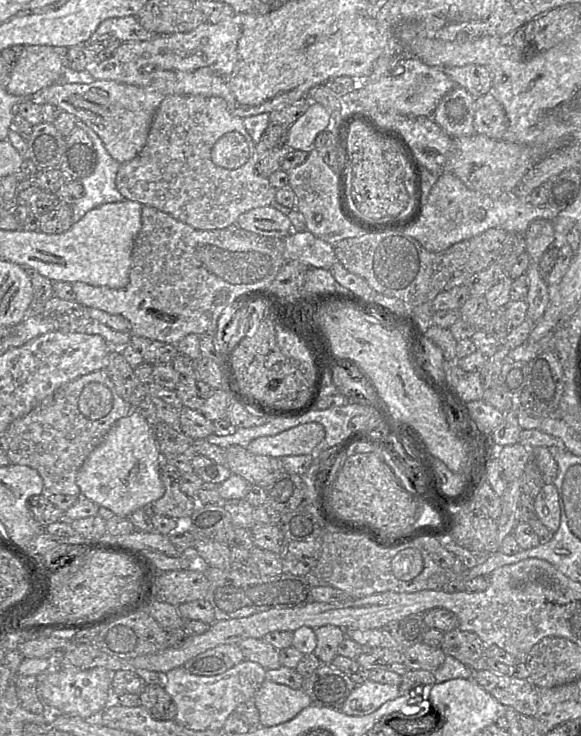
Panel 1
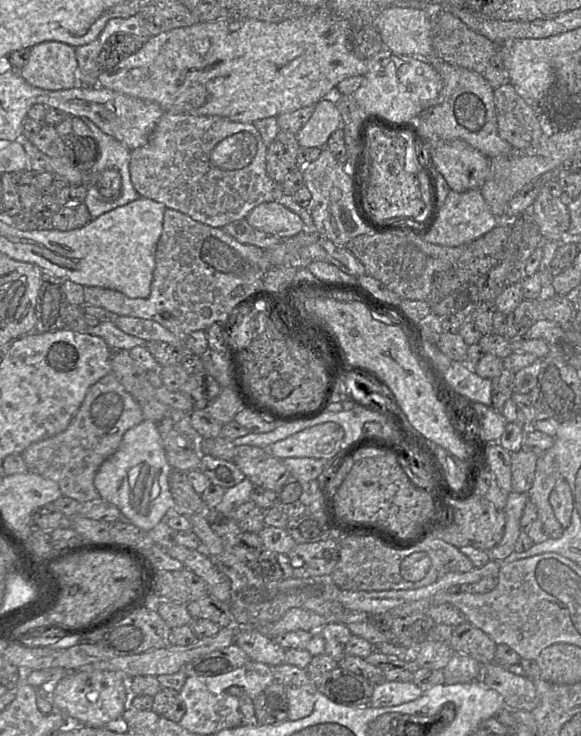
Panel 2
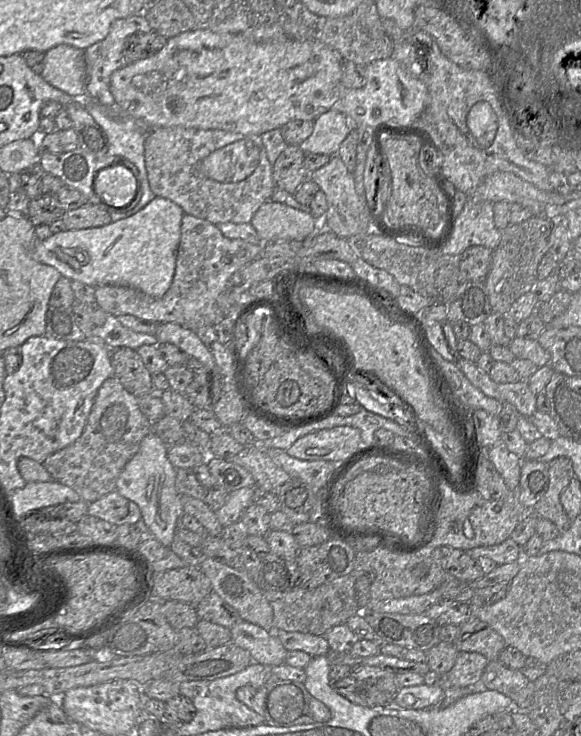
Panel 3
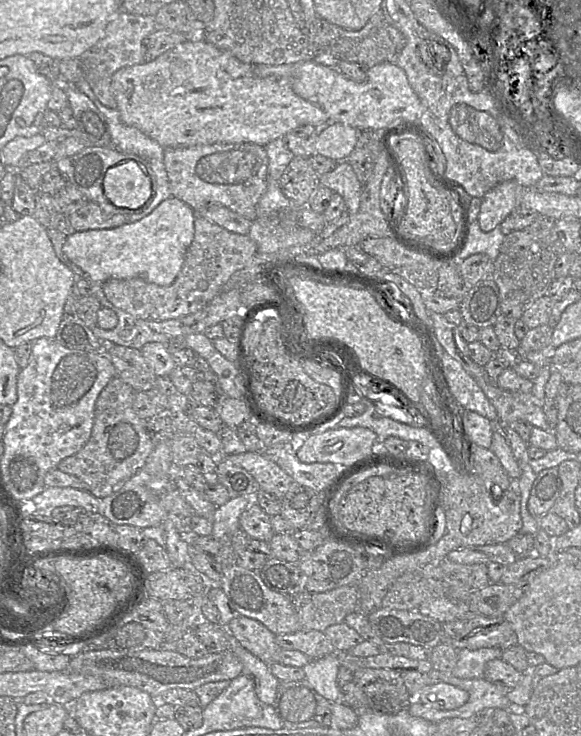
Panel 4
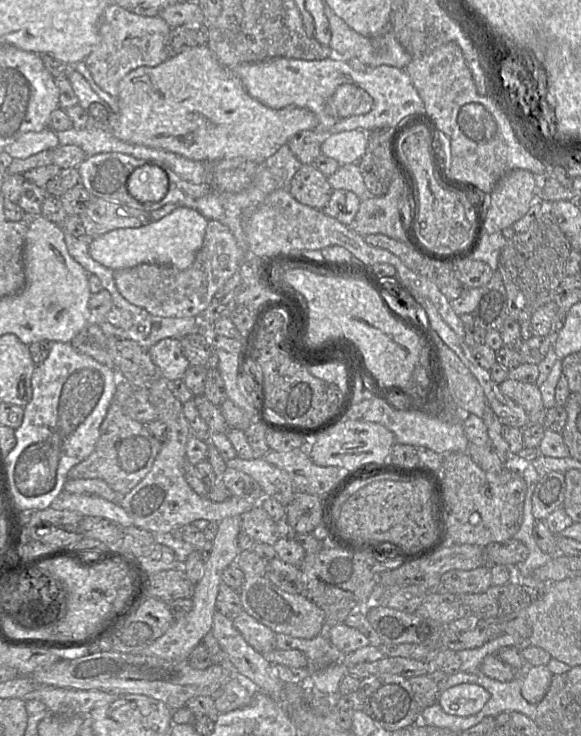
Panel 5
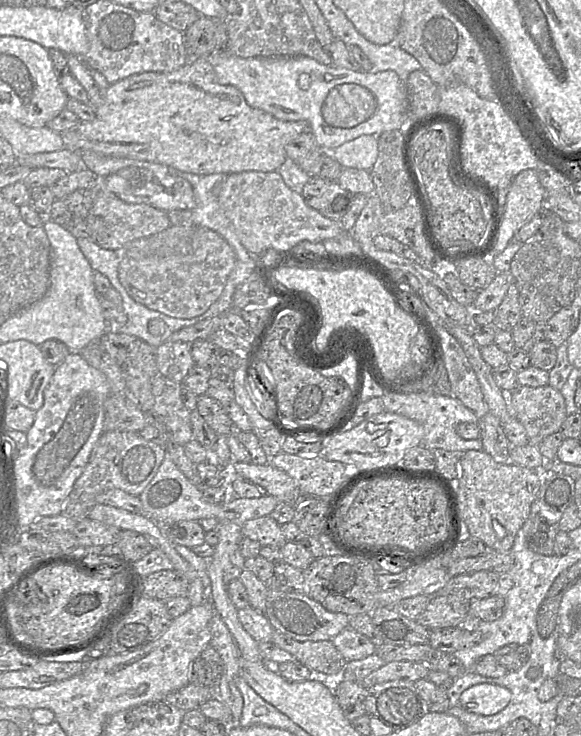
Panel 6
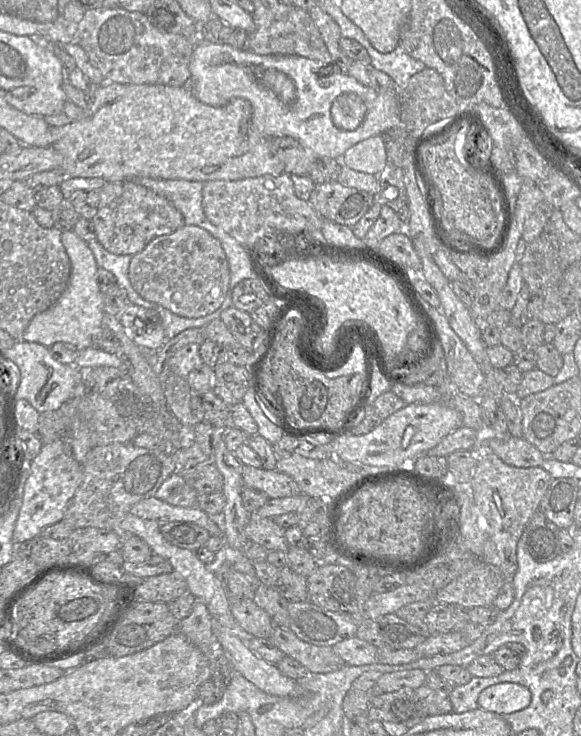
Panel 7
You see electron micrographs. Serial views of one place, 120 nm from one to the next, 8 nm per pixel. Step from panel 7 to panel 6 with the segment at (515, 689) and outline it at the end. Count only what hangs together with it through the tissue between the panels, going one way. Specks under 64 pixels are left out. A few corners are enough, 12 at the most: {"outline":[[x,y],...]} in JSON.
{"outline":[[500,685],[466,689],[459,706],[469,714],[494,715],[511,700]]}

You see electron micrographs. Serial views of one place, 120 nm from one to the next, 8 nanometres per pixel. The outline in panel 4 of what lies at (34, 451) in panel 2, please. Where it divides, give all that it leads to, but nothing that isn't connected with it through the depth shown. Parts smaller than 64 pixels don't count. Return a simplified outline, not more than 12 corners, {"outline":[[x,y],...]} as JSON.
{"outline":[[117,376],[96,400],[89,440],[61,460],[99,499],[155,447]]}

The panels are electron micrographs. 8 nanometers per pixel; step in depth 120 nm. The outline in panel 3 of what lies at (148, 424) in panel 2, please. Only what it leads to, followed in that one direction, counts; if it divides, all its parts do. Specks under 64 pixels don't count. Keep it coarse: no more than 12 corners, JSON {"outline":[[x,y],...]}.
{"outline":[[149,433],[115,490],[170,547],[184,512],[168,446]]}

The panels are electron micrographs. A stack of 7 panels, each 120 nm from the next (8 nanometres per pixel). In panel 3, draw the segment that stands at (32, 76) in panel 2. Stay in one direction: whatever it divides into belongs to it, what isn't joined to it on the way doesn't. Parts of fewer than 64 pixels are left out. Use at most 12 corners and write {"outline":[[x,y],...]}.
{"outline":[[58,45],[40,76],[74,97],[86,93],[84,50]]}

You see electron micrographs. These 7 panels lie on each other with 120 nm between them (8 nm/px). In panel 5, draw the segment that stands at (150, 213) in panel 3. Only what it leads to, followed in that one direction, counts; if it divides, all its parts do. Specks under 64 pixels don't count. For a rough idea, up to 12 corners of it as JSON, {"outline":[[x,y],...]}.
{"outline":[[177,206],[158,221],[89,240],[111,269],[188,269],[208,220]]}

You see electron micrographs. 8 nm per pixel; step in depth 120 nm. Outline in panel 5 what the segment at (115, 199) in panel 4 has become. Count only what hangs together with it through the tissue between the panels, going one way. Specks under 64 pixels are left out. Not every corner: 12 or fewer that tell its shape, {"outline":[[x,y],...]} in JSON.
{"outline":[[146,160],[126,181],[139,202],[157,202],[167,193],[168,177]]}

